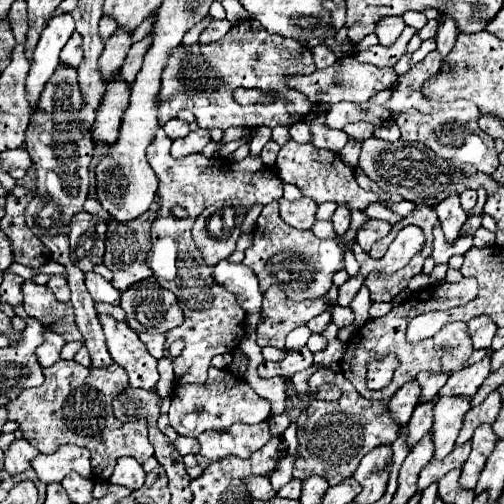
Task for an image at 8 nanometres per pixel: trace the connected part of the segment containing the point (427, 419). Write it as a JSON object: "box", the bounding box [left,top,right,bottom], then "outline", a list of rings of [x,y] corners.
{"box":[405,397,437,447],"outline":[[[433,397],[433,401],[429,403],[419,403],[417,409],[413,411],[411,421],[405,425],[405,433],[409,437],[409,447],[413,447],[421,437],[425,437],[431,431],[433,425],[433,403],[437,401],[437,397]]]}

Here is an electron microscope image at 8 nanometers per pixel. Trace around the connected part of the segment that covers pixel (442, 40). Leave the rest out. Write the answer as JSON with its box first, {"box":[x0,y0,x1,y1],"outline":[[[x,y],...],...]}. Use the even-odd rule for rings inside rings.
{"box":[435,15,459,57],"outline":[[[447,15],[447,17],[441,21],[439,31],[437,31],[437,37],[435,37],[435,39],[437,39],[437,51],[441,51],[443,57],[447,57],[449,51],[453,49],[457,35],[459,35],[457,23],[455,23],[455,19],[453,19],[451,15]]]}

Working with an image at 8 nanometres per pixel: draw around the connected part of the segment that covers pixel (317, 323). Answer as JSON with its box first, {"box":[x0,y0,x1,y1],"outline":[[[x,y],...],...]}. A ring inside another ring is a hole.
{"box":[307,311,331,333],"outline":[[[325,311],[325,313],[321,313],[321,315],[317,315],[315,319],[311,319],[309,323],[307,323],[307,327],[311,329],[311,333],[323,333],[325,329],[327,329],[327,325],[331,323],[331,313],[329,311]]]}

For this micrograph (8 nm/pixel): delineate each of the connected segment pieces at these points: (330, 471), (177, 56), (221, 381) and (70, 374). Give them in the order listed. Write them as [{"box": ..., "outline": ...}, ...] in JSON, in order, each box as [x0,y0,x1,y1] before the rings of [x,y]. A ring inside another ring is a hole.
[{"box":[293,369,399,485],"outline":[[[319,369],[317,373],[311,375],[309,387],[319,389],[321,385],[325,385],[325,381],[341,387],[343,395],[339,401],[319,401],[319,399],[311,401],[307,409],[307,423],[303,425],[307,427],[307,451],[301,453],[299,459],[295,459],[293,477],[303,481],[311,475],[321,475],[331,485],[337,485],[353,475],[363,455],[367,455],[371,449],[383,443],[393,443],[399,433],[399,423],[393,421],[393,417],[389,415],[387,399],[385,401],[363,399],[341,373],[333,373],[331,369]]]},{"box":[159,19,317,129],"outline":[[[245,19],[239,25],[233,25],[231,31],[217,43],[209,45],[181,45],[173,49],[169,55],[169,63],[161,73],[161,95],[159,95],[159,125],[165,125],[169,119],[177,117],[181,109],[189,109],[197,115],[197,123],[201,129],[227,129],[227,127],[291,127],[295,121],[305,119],[313,103],[309,99],[283,85],[285,75],[303,75],[313,73],[317,67],[313,63],[313,53],[305,45],[295,39],[285,39],[281,35],[267,33],[261,23],[255,19]],[[237,87],[243,89],[259,89],[263,93],[283,95],[285,103],[295,105],[295,113],[289,115],[285,105],[249,105],[241,107],[233,99],[233,91]]]},{"box":[169,369,269,437],"outline":[[[209,369],[207,383],[203,385],[183,385],[175,387],[169,419],[171,427],[185,437],[199,437],[203,431],[221,431],[233,423],[261,423],[269,417],[269,401],[259,397],[243,379],[237,379],[227,369]]]},{"box":[7,361,153,481],"outline":[[[57,361],[43,369],[45,381],[37,389],[25,389],[7,405],[9,419],[19,423],[23,437],[41,453],[55,453],[59,445],[73,443],[91,451],[93,479],[109,481],[117,459],[133,457],[139,463],[153,457],[153,445],[147,439],[147,423],[121,423],[113,417],[111,401],[125,387],[123,367],[113,363],[107,369],[81,367],[75,361]]]}]

